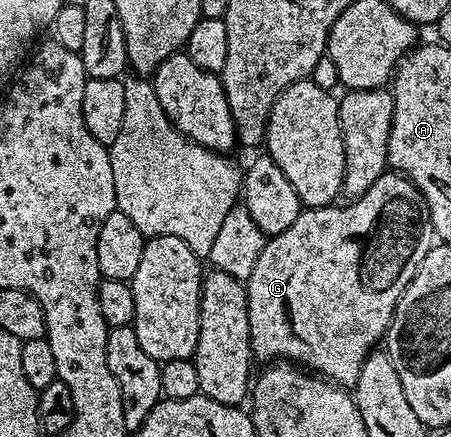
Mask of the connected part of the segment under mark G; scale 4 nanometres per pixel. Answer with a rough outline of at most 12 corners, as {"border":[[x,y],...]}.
{"border":[[398,171],[301,210],[246,280],[252,354],[355,388],[434,245]]}

